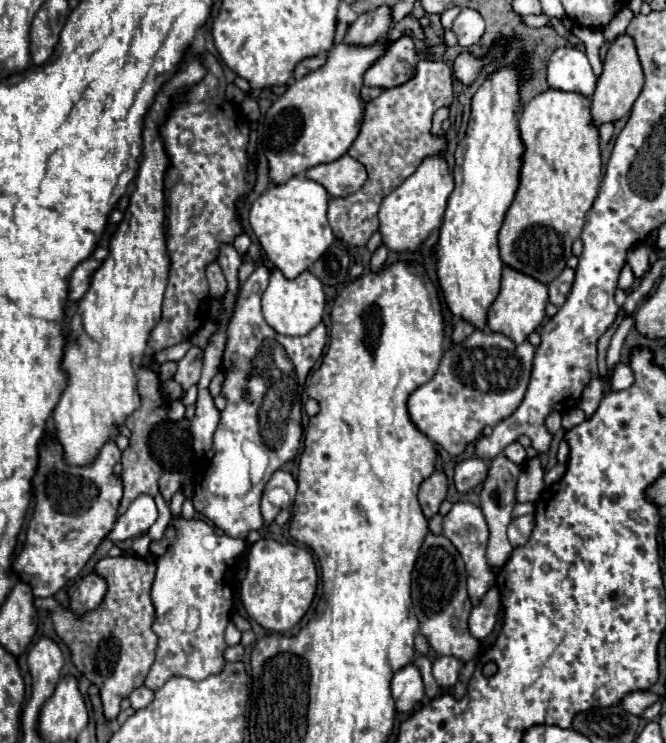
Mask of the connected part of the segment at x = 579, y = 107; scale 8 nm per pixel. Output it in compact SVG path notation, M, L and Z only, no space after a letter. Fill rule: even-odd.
M546 90L526 104L518 120L518 130L524 144L520 186L498 232L500 258L506 266L532 276L542 284L550 284L566 268L566 262L572 256L572 242L580 236L586 224L586 216L594 204L602 180L600 138L598 128L590 124L590 98L574 92Z

